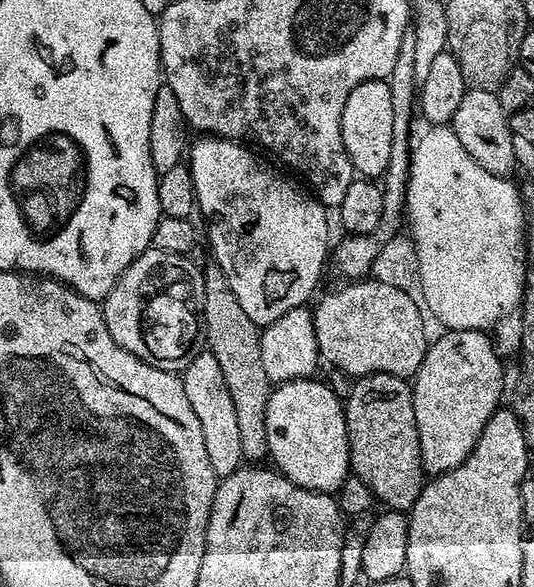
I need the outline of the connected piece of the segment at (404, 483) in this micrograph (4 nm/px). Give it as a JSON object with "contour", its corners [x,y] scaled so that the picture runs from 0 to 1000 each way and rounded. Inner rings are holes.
{"contour":[[[684,637],[659,652],[659,664],[642,680],[644,714],[652,738],[652,784],[657,806],[685,831],[693,831],[699,850],[730,869],[770,871],[798,826],[798,809],[790,790],[790,756],[783,743],[783,716],[775,716],[775,681],[772,659],[758,646],[728,637]]]}

